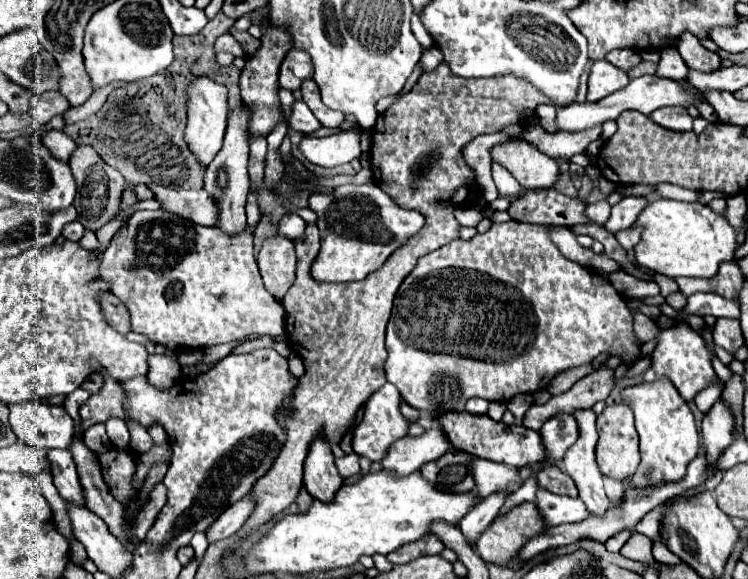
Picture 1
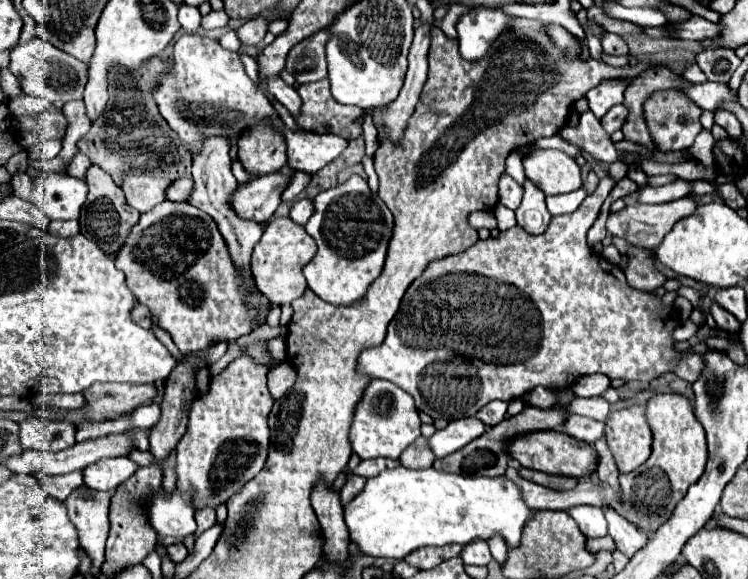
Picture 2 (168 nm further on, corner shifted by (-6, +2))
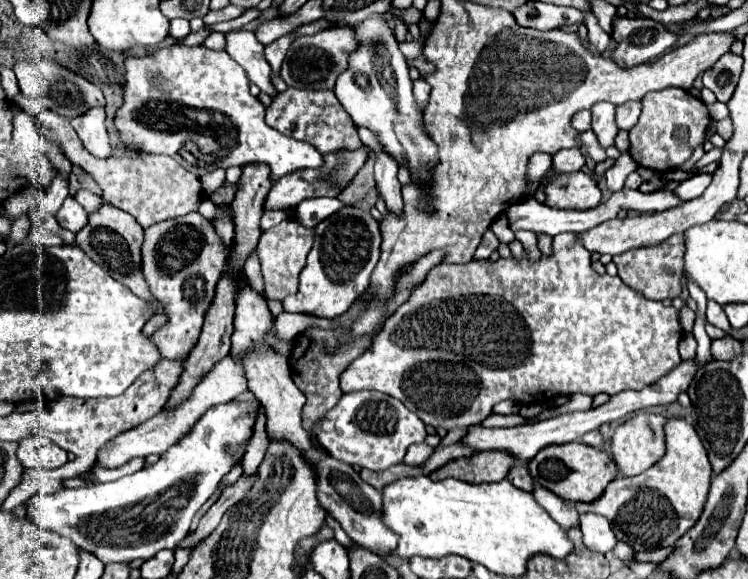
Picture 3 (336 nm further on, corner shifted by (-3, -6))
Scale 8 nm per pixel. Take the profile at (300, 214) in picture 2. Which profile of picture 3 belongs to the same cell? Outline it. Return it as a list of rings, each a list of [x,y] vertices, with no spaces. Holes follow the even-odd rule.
[[[318,197],[318,199],[308,199],[308,201],[302,201],[298,207],[296,207],[296,213],[294,213],[294,219],[298,223],[302,223],[304,227],[314,227],[318,225],[320,221],[324,221],[328,215],[340,211],[348,207],[346,203],[342,203],[340,199],[330,199],[330,197]]]

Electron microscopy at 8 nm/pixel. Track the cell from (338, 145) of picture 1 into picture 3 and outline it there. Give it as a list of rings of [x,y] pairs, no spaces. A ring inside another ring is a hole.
[[[172,45],[156,49],[154,53],[148,53],[144,57],[126,57],[124,67],[124,103],[116,111],[114,125],[118,129],[122,147],[126,149],[170,155],[184,169],[192,171],[198,177],[218,167],[228,169],[234,165],[268,165],[270,181],[274,183],[276,179],[292,171],[322,165],[322,155],[312,145],[276,133],[264,123],[264,105],[250,95],[248,75],[244,75],[244,69],[236,61],[232,61],[226,51],[210,51],[202,45]]]

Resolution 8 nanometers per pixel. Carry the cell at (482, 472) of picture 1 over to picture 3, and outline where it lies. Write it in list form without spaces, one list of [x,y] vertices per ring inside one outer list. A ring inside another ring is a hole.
[[[668,419],[664,431],[668,449],[654,467],[636,477],[616,477],[606,487],[604,495],[592,503],[572,503],[578,513],[584,513],[580,515],[580,529],[588,549],[608,553],[618,541],[628,543],[634,551],[672,547],[698,521],[710,491],[712,467],[708,453],[696,429],[684,419]]]

